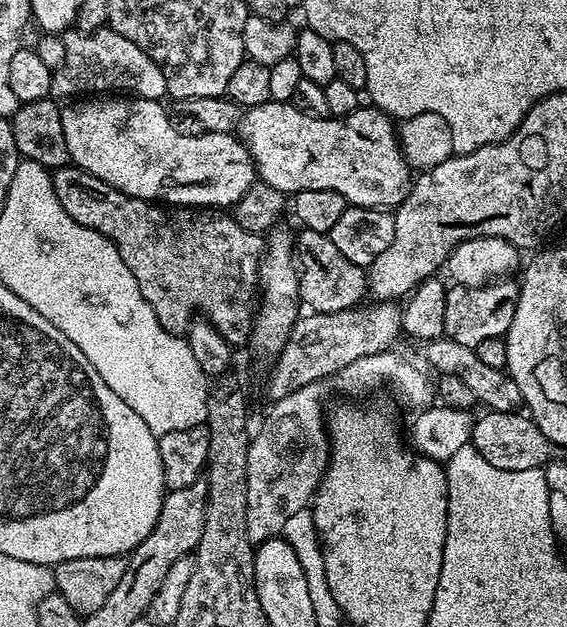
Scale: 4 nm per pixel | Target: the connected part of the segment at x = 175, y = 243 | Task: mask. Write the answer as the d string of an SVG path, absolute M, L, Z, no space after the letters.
M72 164L60 166L58 170L52 171L51 177L53 179L53 187L55 188L55 196L59 196L59 204L63 204L63 212L67 212L67 216L71 216L71 220L75 220L79 224L83 224L87 228L91 228L95 232L107 236L117 245L119 256L123 256L123 264L127 264L127 268L131 268L131 276L135 276L135 284L139 284L139 292L143 292L143 300L147 300L147 304L151 304L151 308L155 312L155 316L159 320L161 327L165 330L170 330L171 333L178 336L184 335L189 329L190 322L200 312L229 341L230 346L240 348L244 342L246 344L250 341L250 334L253 330L253 319L257 312L259 301L258 282L260 280L260 264L266 252L266 239L262 235L256 234L255 232L247 232L243 228L239 228L239 224L233 218L232 213L222 212L217 208L168 206L148 202L135 196L127 196L123 192L111 188L111 184L99 180L99 176L91 176L91 172L81 170Z

